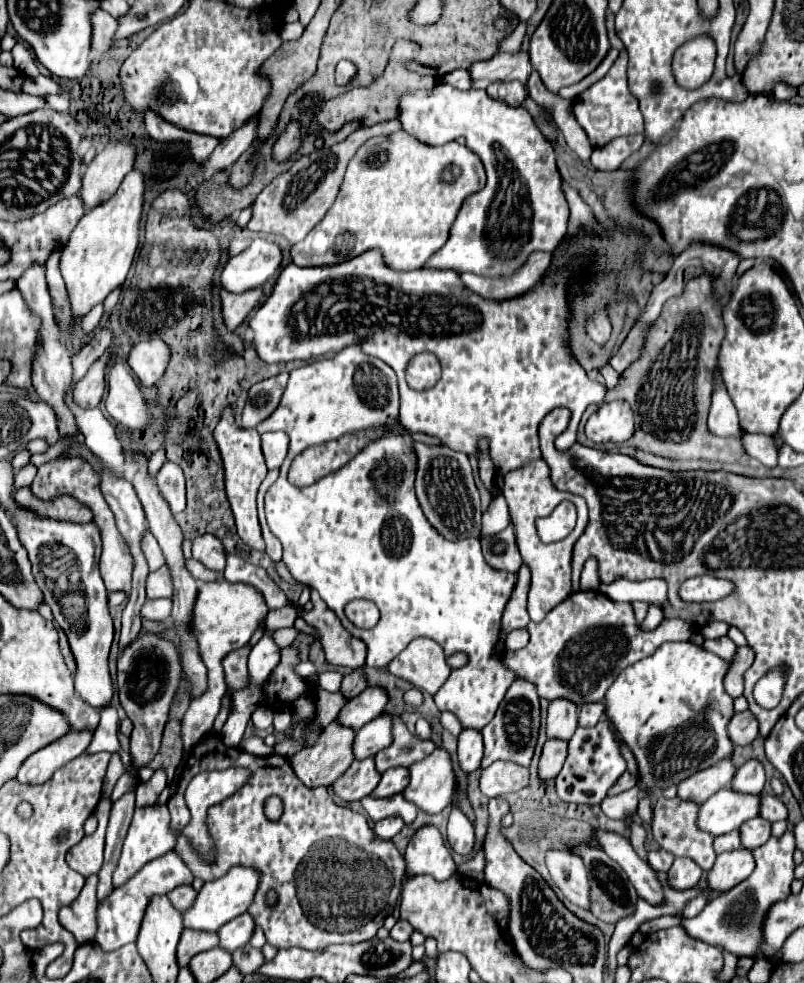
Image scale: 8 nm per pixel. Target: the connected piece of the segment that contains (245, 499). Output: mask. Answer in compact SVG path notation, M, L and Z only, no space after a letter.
M225 411L219 425L215 427L213 439L219 447L221 459L223 459L223 469L225 469L225 493L229 499L229 505L233 509L233 517L235 517L235 525L237 525L237 535L241 537L243 543L247 543L251 549L263 551L265 549L265 541L261 537L261 527L259 527L259 519L257 519L257 505L255 505L255 497L257 497L257 489L261 485L261 481L267 475L267 465L261 453L261 443L259 443L259 433L255 429L241 429L237 423L237 417L233 411Z

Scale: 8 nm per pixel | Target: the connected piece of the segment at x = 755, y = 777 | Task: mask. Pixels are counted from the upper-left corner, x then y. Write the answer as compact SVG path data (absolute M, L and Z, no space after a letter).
M747 761L737 769L731 781L731 789L739 793L761 793L765 785L765 771L759 761Z

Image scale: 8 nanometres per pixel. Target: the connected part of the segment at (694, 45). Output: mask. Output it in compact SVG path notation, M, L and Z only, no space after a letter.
M693 37L685 45L681 45L681 49L677 49L677 53L674 54L671 65L675 81L685 89L697 89L705 81L709 81L715 67L715 57L717 57L715 51L717 47L713 45L713 37Z

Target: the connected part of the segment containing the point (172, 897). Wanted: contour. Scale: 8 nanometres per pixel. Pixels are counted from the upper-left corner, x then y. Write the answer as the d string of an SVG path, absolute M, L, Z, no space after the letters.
M181 885L181 887L173 889L173 891L169 891L167 897L173 903L173 907L183 913L185 909L189 909L193 905L193 899L197 897L197 891L191 885Z

